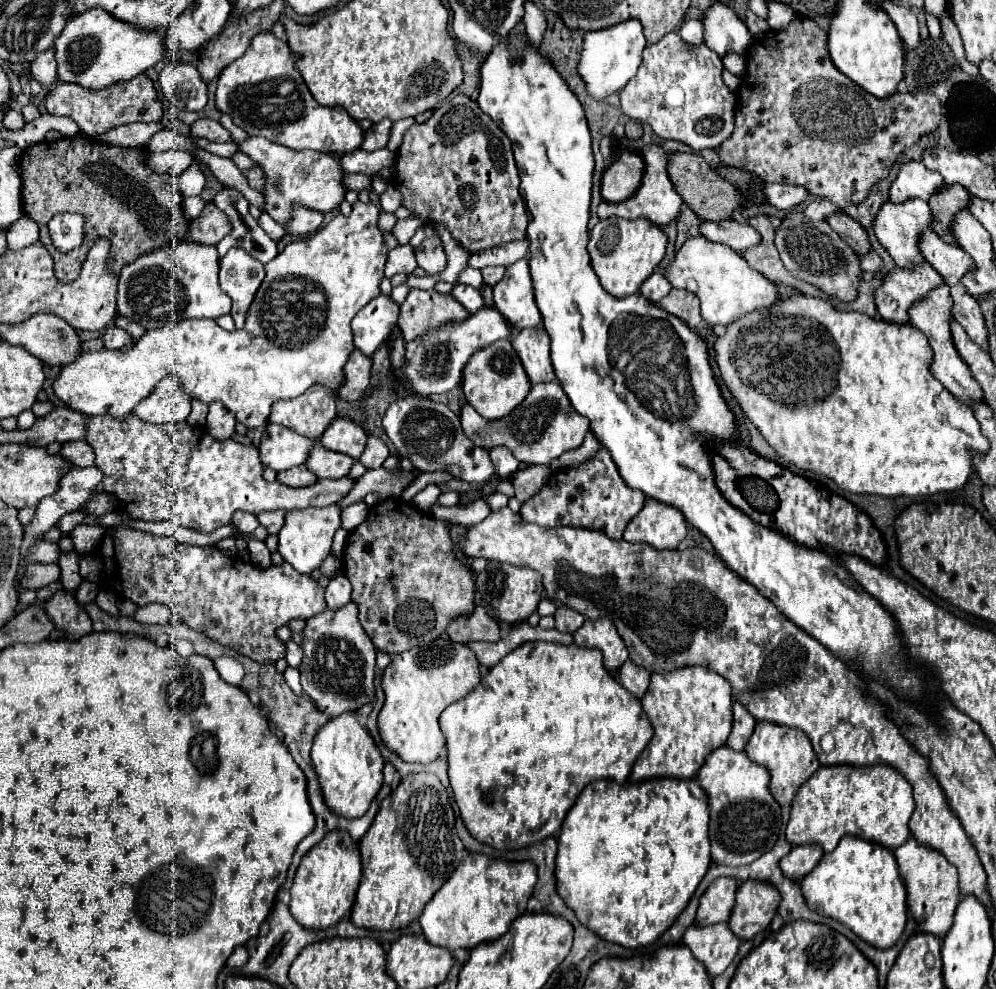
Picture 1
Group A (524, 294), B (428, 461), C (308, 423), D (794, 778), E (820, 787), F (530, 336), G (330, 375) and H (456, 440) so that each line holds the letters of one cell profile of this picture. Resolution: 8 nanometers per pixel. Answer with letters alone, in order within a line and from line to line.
A
B H
C
D
E
F
G

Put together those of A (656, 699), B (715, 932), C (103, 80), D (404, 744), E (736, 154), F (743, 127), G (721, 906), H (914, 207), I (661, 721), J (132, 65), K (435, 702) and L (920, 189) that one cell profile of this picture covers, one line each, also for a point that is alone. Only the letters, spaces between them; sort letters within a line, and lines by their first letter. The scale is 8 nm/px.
A I
B
C J
D K
E F
G
H
L

